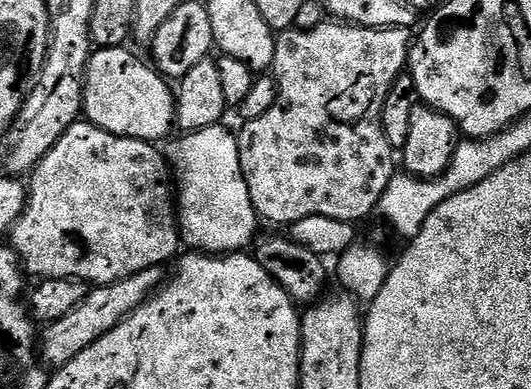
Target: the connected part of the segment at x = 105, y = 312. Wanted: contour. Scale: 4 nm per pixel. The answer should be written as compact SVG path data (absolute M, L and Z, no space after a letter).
M145 269L136 275L126 277L122 281L113 281L110 285L100 285L91 288L86 298L75 309L68 311L64 319L56 319L45 326L40 333L40 357L47 366L61 367L67 365L80 351L84 351L96 339L108 335L124 317L129 317L135 309L139 309L143 303L163 284L163 270Z

